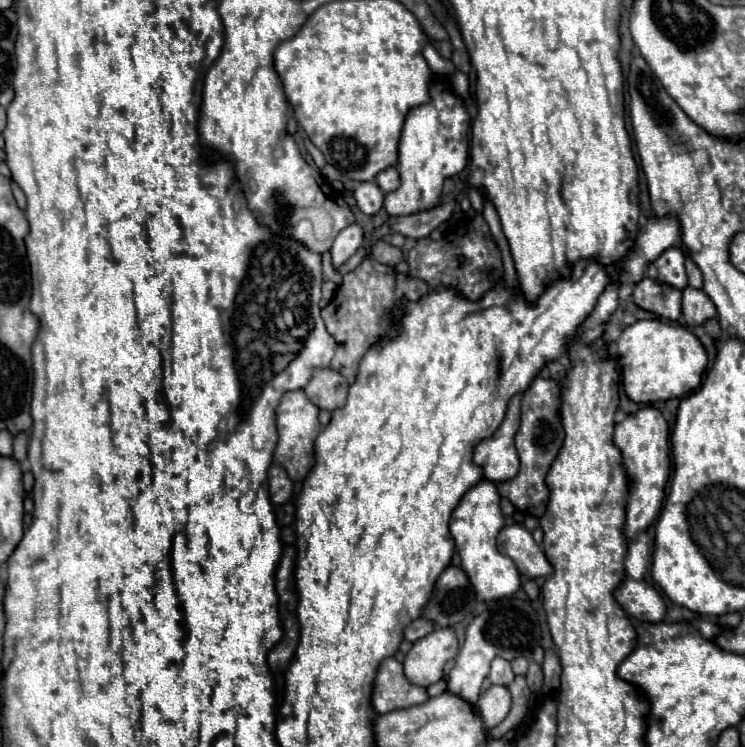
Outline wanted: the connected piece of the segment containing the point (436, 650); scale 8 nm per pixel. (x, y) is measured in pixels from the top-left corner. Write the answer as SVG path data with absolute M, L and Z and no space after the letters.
M435 628L429 636L417 640L413 644L413 648L407 652L405 662L403 662L405 676L409 678L409 682L427 688L443 678L443 666L457 656L457 650L459 650L459 640L457 640L455 630L453 628Z

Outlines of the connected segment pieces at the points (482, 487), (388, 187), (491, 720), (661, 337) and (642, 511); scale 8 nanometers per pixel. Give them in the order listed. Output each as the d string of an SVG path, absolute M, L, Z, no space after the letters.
M483 478L473 488L469 488L469 492L465 492L465 496L459 500L457 508L451 514L451 524L449 524L451 536L455 540L455 548L461 554L461 568L465 570L475 592L483 600L497 600L503 596L511 596L521 586L517 566L513 564L513 560L509 560L509 556L501 554L495 544L497 532L501 532L501 528L505 526L505 518L499 502L501 496L497 492L497 486L491 480Z
M387 168L377 176L377 184L383 192L393 192L393 188L397 188L397 184L401 184L401 178L397 176L397 168Z
M491 686L477 700L477 710L479 710L479 716L487 730L491 730L499 722L503 722L505 716L509 714L511 706L513 706L513 700L505 686Z
M637 320L627 326L619 340L613 342L613 352L621 370L623 388L627 396L639 404L687 396L693 388L701 386L703 372L709 362L703 344L693 332L661 320Z
M645 406L637 410L635 414L629 414L623 422L615 426L613 434L615 446L623 454L623 464L629 472L629 500L627 500L627 520L625 520L625 536L635 538L637 532L647 530L651 522L659 516L663 498L665 498L665 486L671 472L671 460L669 460L669 426L663 418L663 414L653 408Z

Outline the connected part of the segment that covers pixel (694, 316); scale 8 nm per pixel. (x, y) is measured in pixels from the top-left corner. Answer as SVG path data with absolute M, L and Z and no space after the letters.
M691 286L683 290L683 316L689 326L701 326L715 318L715 314L715 304L703 290L695 290Z

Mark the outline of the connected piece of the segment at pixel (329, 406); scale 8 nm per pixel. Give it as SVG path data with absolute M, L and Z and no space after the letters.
M323 368L315 370L311 382L305 386L305 394L321 410L337 410L345 406L345 396L349 392L349 382L335 370Z

